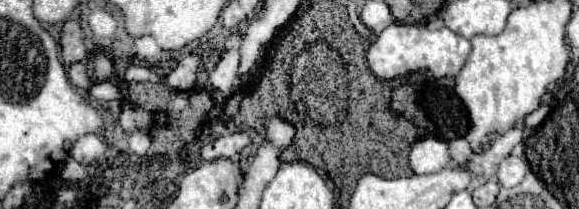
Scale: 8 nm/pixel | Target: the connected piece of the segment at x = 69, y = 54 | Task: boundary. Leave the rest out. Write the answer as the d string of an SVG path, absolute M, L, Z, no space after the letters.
M65 21L61 31L61 59L63 65L69 67L77 61L85 59L85 43L83 43L83 31L79 27L79 21Z

